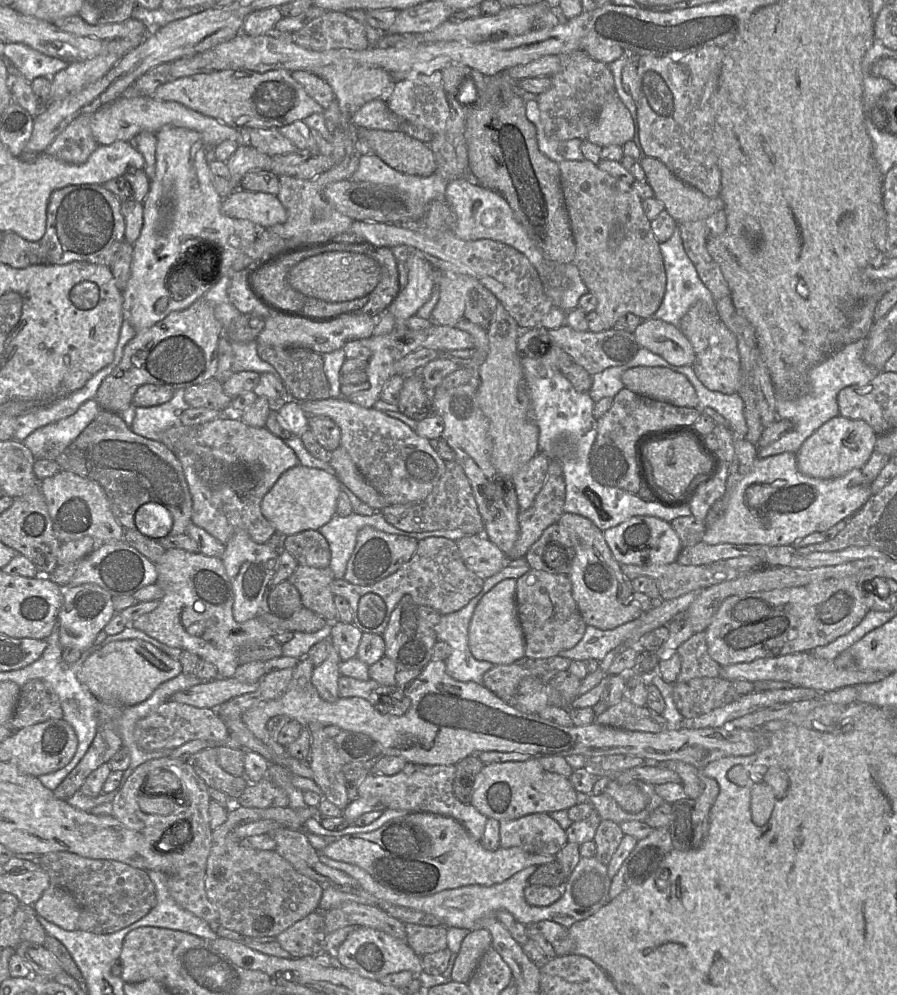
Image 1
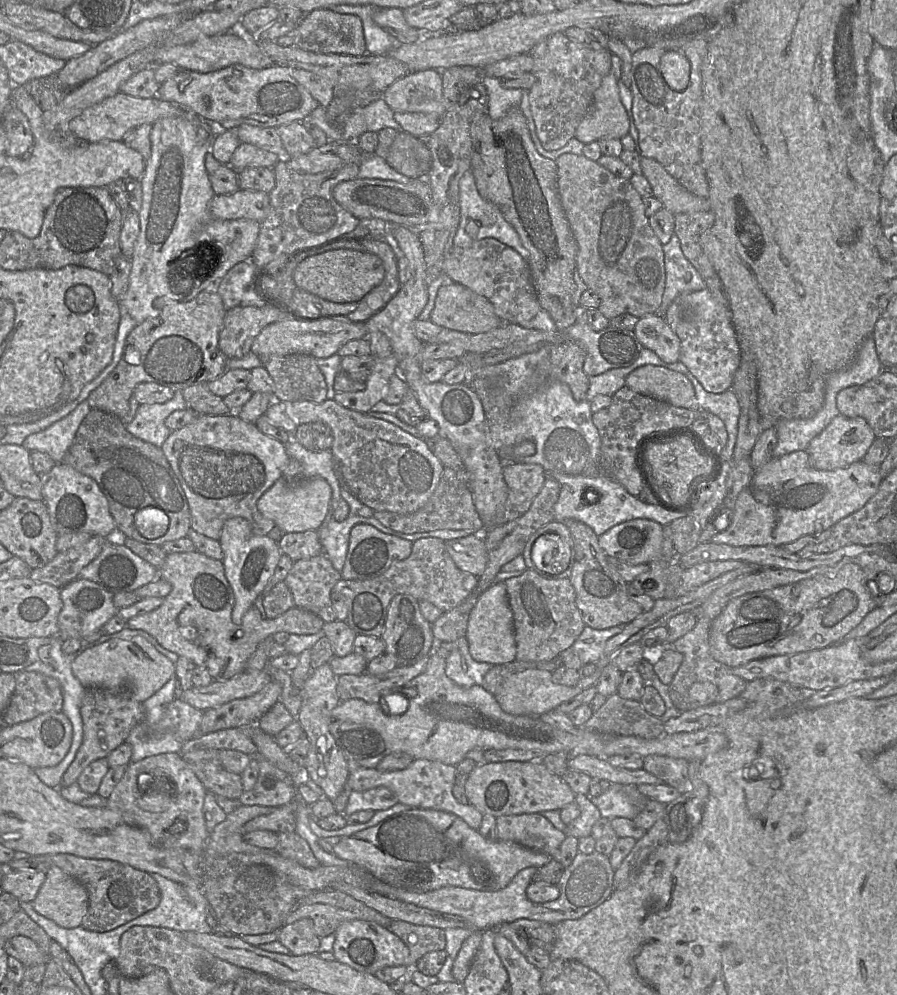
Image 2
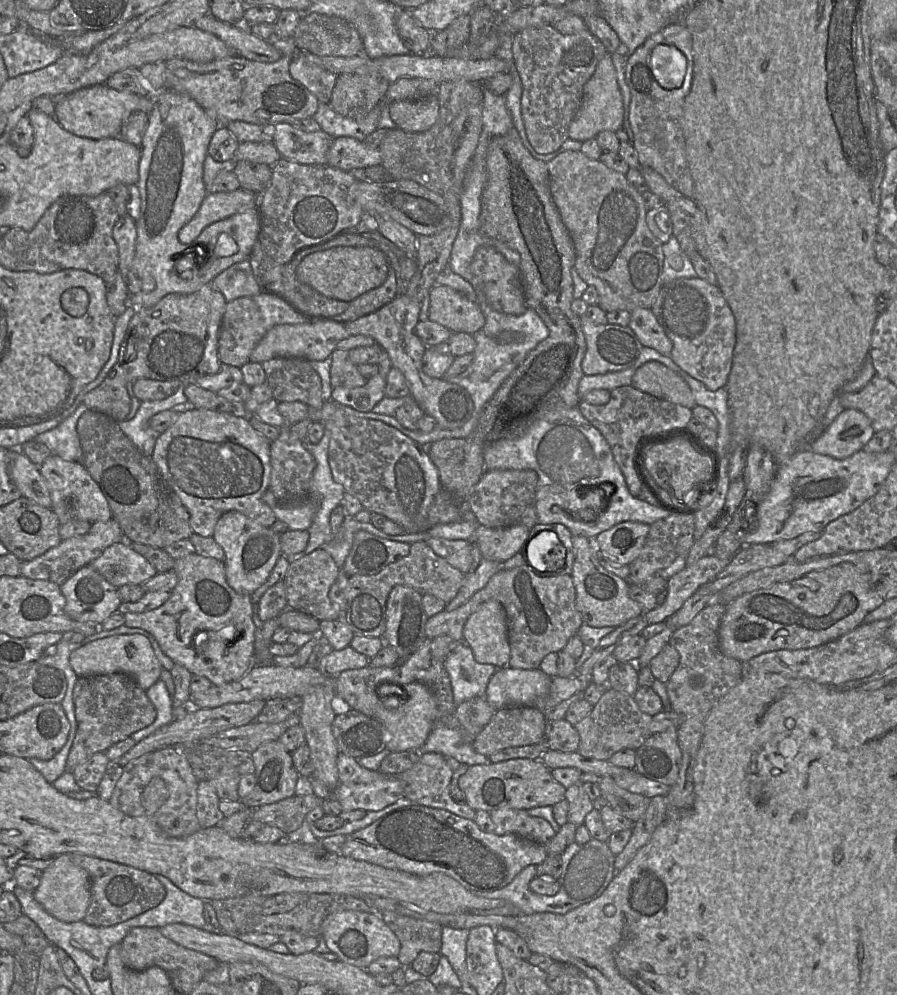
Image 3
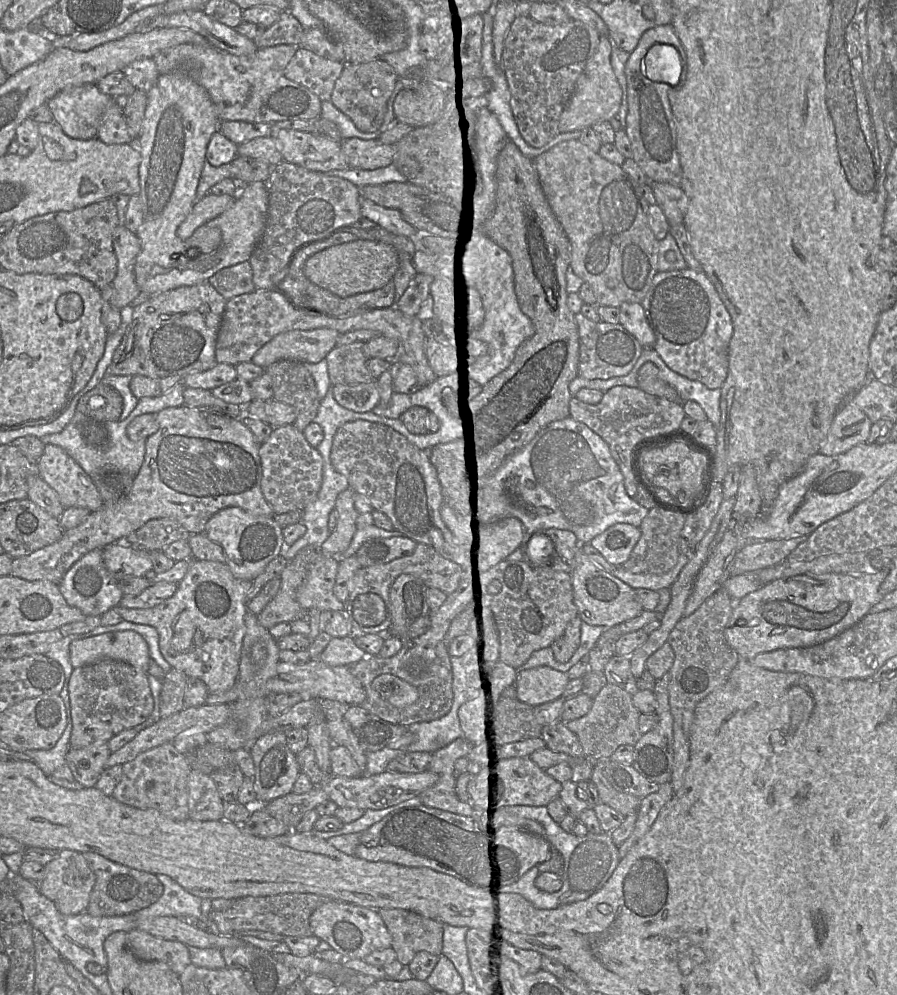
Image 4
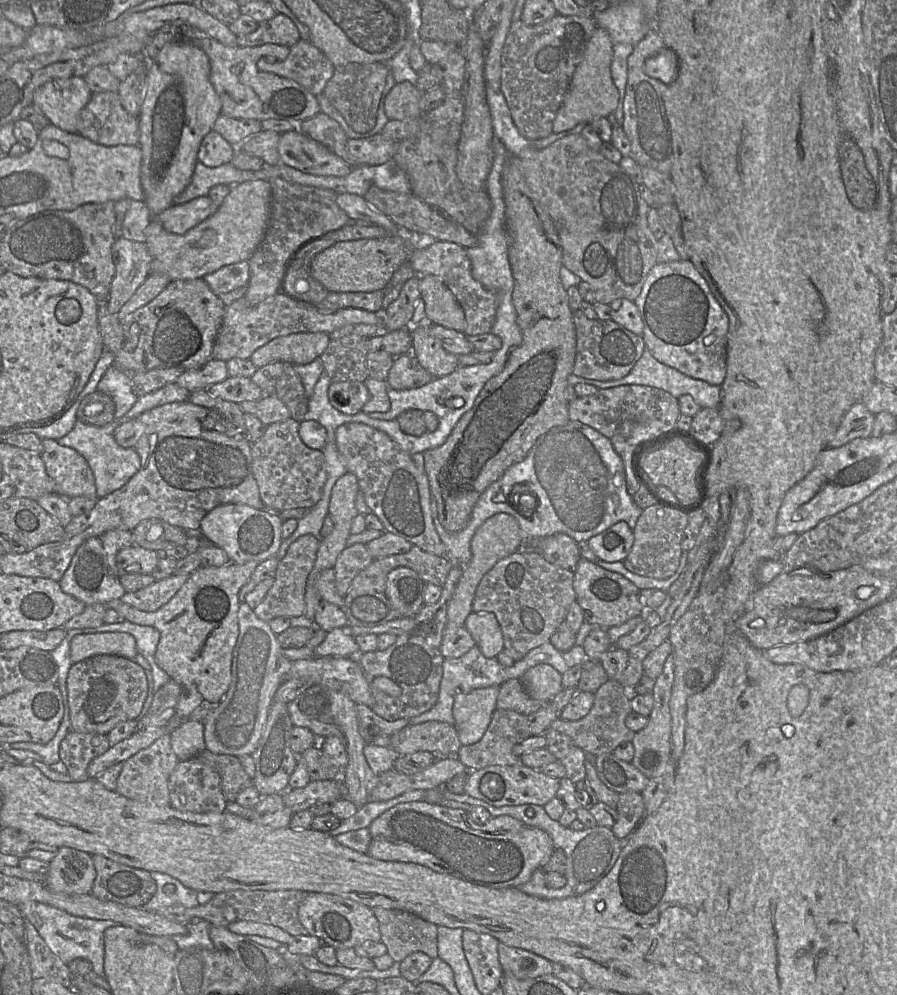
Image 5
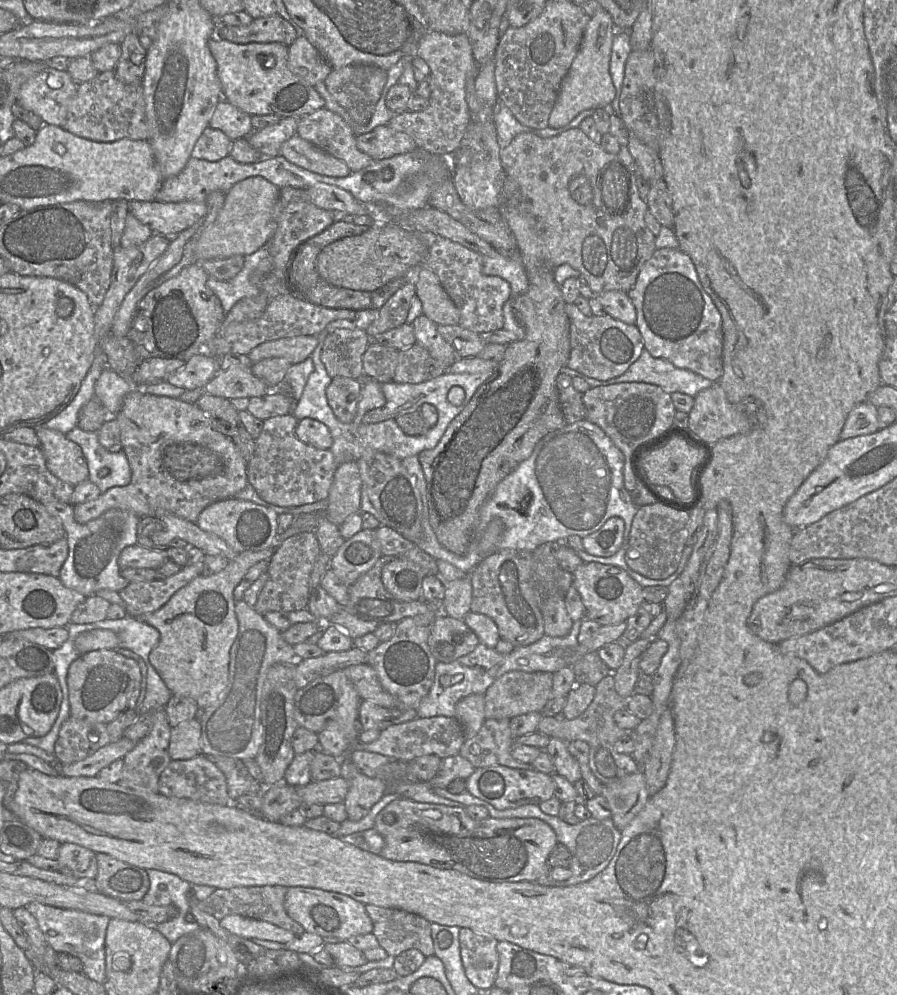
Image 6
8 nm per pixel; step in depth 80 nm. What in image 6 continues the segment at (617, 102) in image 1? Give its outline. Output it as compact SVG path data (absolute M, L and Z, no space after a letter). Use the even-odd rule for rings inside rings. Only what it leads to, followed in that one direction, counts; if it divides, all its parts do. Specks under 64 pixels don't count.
M601 7L589 20L571 67L561 83L559 94L549 117L553 129L568 125L585 110L604 108L611 104L616 90L610 75L610 59L614 37L614 23L610 14Z

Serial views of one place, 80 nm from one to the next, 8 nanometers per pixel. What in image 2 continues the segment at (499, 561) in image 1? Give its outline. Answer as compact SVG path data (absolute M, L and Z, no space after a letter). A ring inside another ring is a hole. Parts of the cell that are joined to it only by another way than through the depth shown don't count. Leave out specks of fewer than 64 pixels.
M481 534L445 541L446 549L456 566L464 572L480 577L488 563L488 549Z

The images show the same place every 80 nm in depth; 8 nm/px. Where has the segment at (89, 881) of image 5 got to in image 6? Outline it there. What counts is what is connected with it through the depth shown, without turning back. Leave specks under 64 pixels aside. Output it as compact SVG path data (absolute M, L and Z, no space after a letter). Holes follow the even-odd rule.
M61 843L56 860L59 872L63 874L96 879L96 853L88 848L73 843Z

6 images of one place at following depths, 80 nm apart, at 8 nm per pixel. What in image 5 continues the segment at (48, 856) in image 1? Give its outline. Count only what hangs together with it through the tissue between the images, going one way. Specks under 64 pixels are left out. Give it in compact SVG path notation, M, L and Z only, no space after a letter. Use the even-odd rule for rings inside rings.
M92 855L96 878L91 893L103 901L140 908L157 891L150 872L117 863L103 855Z

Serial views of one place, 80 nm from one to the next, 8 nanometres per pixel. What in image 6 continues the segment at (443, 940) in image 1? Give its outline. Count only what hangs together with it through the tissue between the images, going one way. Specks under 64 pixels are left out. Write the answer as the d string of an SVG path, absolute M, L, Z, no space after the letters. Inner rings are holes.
M366 904L365 910L373 922L372 933L377 938L380 947L383 948L387 954L396 957L406 950L417 949L425 957L434 955L434 946L431 937L431 922L416 914L400 909Z

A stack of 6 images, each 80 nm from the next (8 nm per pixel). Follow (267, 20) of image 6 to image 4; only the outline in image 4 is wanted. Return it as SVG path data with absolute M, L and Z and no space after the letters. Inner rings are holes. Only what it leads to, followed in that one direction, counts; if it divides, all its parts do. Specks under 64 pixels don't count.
M284 10L281 11L278 20L264 28L253 41L258 49L281 44L298 46L303 29L301 23L289 11Z

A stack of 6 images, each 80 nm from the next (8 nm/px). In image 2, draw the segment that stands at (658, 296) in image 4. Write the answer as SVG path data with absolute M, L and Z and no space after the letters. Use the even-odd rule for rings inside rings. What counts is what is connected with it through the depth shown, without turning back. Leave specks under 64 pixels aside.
M708 289L679 295L664 314L666 322L681 342L681 361L698 379L704 389L722 393L732 389L741 359L741 348L727 305L719 303Z

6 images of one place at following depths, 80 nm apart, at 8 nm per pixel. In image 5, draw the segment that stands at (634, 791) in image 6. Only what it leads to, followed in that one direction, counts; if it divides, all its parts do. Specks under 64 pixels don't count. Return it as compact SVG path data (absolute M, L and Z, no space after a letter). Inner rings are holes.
M625 792L619 794L615 809L618 818L611 829L618 839L624 841L645 816L645 805L641 793Z

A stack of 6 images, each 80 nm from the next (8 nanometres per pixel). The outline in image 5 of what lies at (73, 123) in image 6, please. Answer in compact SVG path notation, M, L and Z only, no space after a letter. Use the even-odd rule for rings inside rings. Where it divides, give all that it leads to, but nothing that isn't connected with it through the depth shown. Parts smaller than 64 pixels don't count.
M118 92L93 93L90 101L80 112L77 133L104 146L138 145L139 116L133 116L124 109Z

